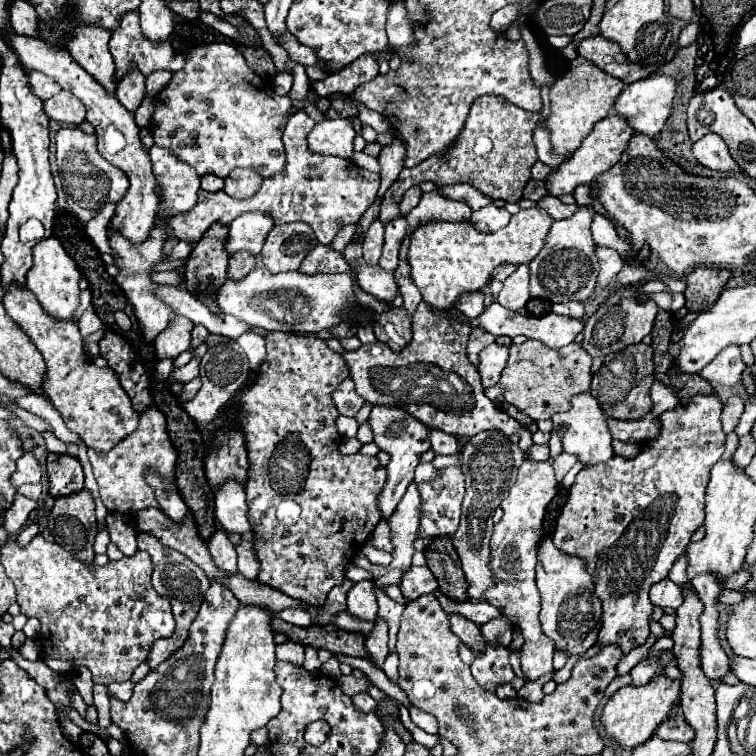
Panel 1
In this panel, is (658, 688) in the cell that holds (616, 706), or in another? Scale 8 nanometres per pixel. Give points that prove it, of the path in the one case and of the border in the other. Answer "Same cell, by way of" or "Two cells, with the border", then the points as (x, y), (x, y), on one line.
Same cell, by way of (621, 711)

